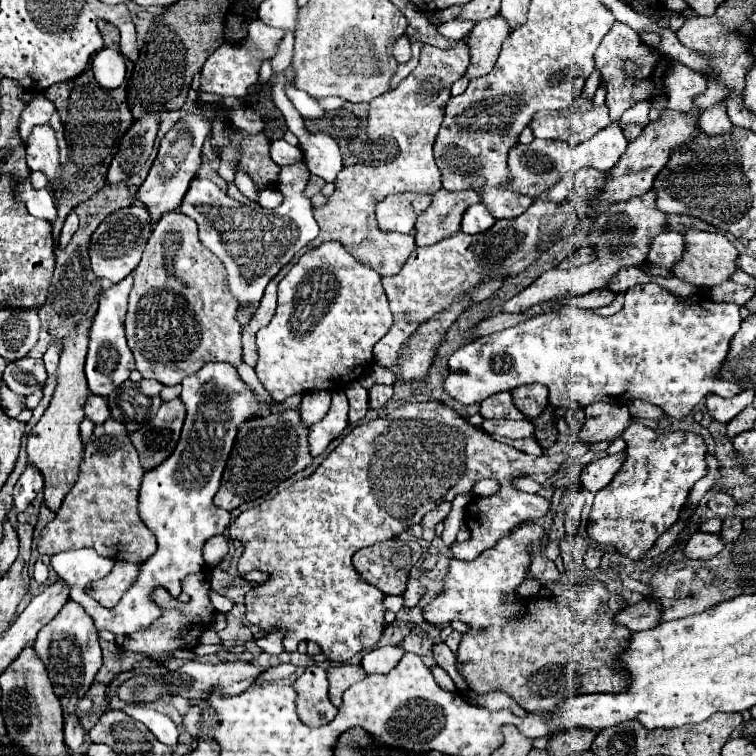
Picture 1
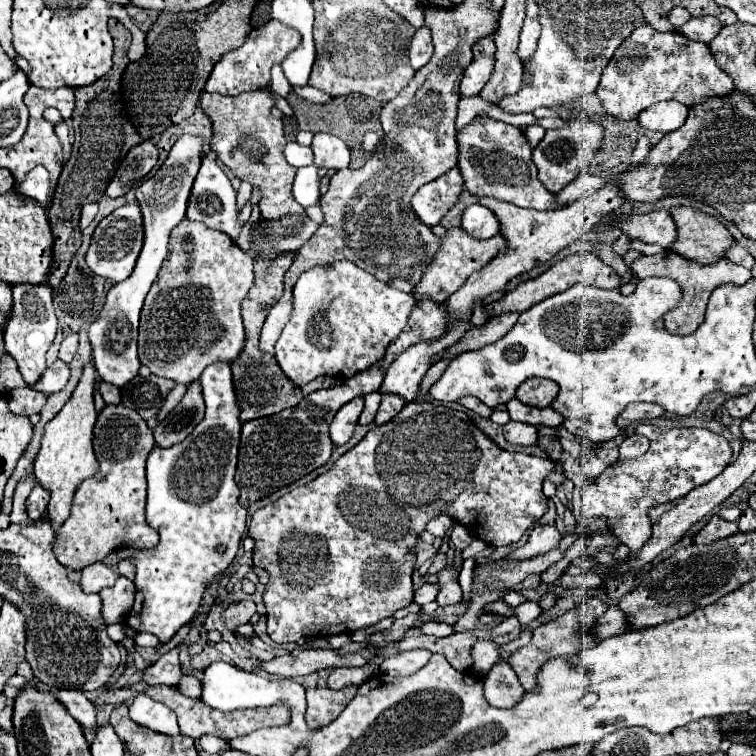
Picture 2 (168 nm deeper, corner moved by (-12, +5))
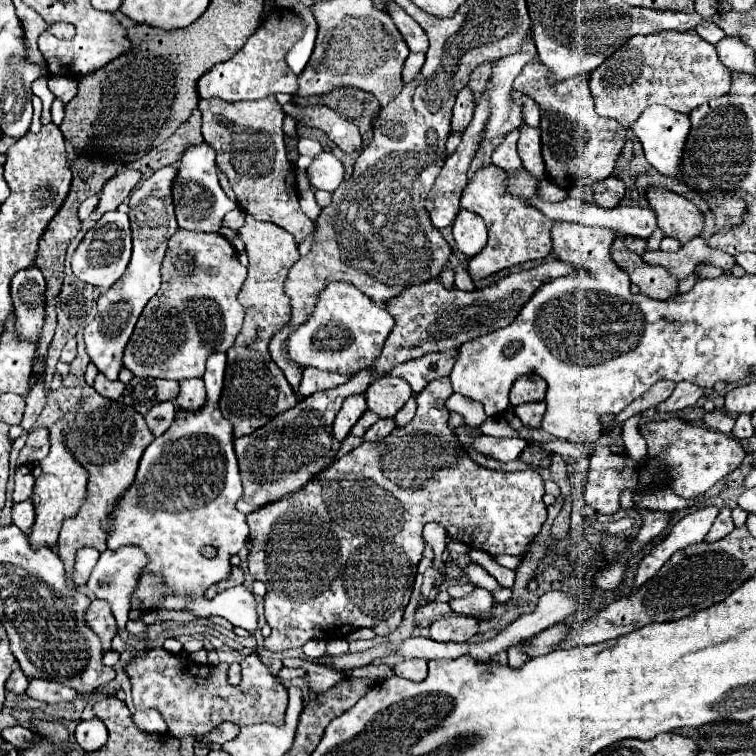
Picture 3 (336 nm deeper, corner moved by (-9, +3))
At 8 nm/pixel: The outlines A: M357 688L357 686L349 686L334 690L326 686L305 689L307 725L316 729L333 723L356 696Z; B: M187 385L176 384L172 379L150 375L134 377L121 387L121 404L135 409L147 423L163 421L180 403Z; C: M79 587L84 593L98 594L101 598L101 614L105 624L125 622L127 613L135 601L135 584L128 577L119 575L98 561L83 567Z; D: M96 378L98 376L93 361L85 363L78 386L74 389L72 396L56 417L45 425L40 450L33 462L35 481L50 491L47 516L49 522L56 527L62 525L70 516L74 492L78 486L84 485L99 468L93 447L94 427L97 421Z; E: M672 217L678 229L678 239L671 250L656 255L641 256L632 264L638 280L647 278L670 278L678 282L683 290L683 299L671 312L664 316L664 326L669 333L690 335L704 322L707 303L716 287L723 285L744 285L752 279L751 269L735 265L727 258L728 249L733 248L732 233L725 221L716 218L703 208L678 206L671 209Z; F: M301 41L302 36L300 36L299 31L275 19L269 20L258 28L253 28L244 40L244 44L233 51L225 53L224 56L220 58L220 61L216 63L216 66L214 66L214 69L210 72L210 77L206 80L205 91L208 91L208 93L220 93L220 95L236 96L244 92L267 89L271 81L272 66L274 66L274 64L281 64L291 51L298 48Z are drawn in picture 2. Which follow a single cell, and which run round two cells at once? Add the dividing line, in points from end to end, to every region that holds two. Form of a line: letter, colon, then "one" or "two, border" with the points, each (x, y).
A: one
B: two, border (177, 384), (165, 397), (162, 407), (155, 416), (156, 421)
C: two, border (119, 575), (111, 586), (105, 586), (97, 593)
D: one
E: two, border (671, 250), (685, 259), (704, 265), (714, 264), (719, 260), (727, 258)
F: one

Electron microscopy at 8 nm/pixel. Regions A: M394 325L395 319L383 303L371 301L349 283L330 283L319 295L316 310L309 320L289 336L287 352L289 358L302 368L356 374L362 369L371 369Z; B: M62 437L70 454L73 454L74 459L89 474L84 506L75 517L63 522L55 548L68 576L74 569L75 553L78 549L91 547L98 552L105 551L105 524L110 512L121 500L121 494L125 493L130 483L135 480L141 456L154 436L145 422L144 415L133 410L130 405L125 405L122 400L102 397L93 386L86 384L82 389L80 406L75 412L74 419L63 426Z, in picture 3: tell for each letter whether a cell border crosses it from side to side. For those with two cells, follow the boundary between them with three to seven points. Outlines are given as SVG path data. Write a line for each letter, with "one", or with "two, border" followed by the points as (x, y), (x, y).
A: one
B: one

